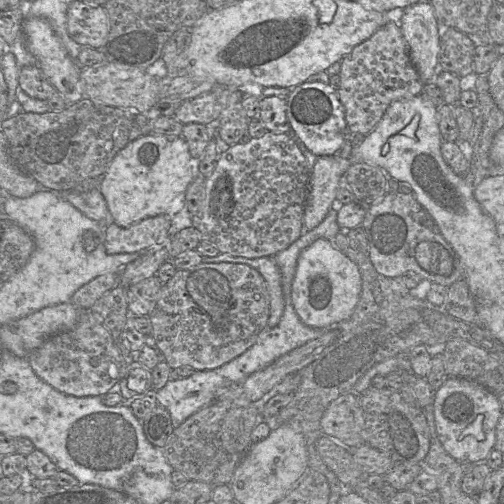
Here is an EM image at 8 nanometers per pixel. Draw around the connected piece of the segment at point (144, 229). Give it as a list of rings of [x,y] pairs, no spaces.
[[[164,215],[142,219],[128,227],[111,223],[106,229],[108,254],[133,253],[161,244],[168,237],[170,219]]]

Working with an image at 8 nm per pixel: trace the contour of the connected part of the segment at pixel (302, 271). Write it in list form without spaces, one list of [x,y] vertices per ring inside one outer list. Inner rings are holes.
[[[319,238],[300,253],[295,276],[292,282],[292,303],[301,321],[312,328],[337,328],[354,312],[362,289],[362,282],[357,265],[346,255],[337,250],[330,240]]]

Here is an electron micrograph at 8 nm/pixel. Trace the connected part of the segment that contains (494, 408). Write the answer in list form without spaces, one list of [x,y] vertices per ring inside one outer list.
[[[448,377],[434,396],[438,437],[446,452],[462,464],[486,462],[495,447],[496,428],[501,414],[499,397],[468,379]]]

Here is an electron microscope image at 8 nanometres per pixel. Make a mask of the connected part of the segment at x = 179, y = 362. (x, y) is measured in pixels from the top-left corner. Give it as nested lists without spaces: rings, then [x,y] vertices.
[[[202,261],[190,269],[177,270],[160,290],[160,297],[150,315],[151,336],[156,350],[171,369],[191,366],[196,371],[212,370],[248,350],[267,327],[269,292],[263,276],[254,268],[237,262]]]

